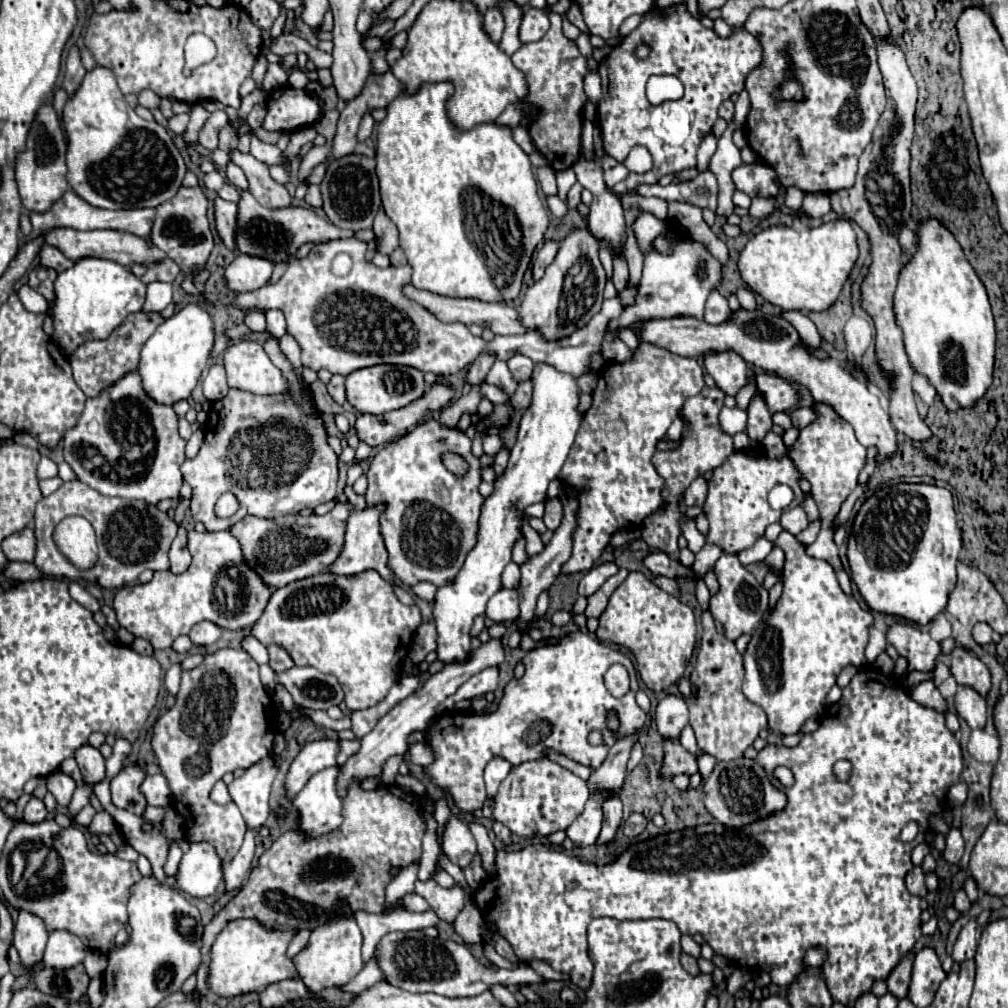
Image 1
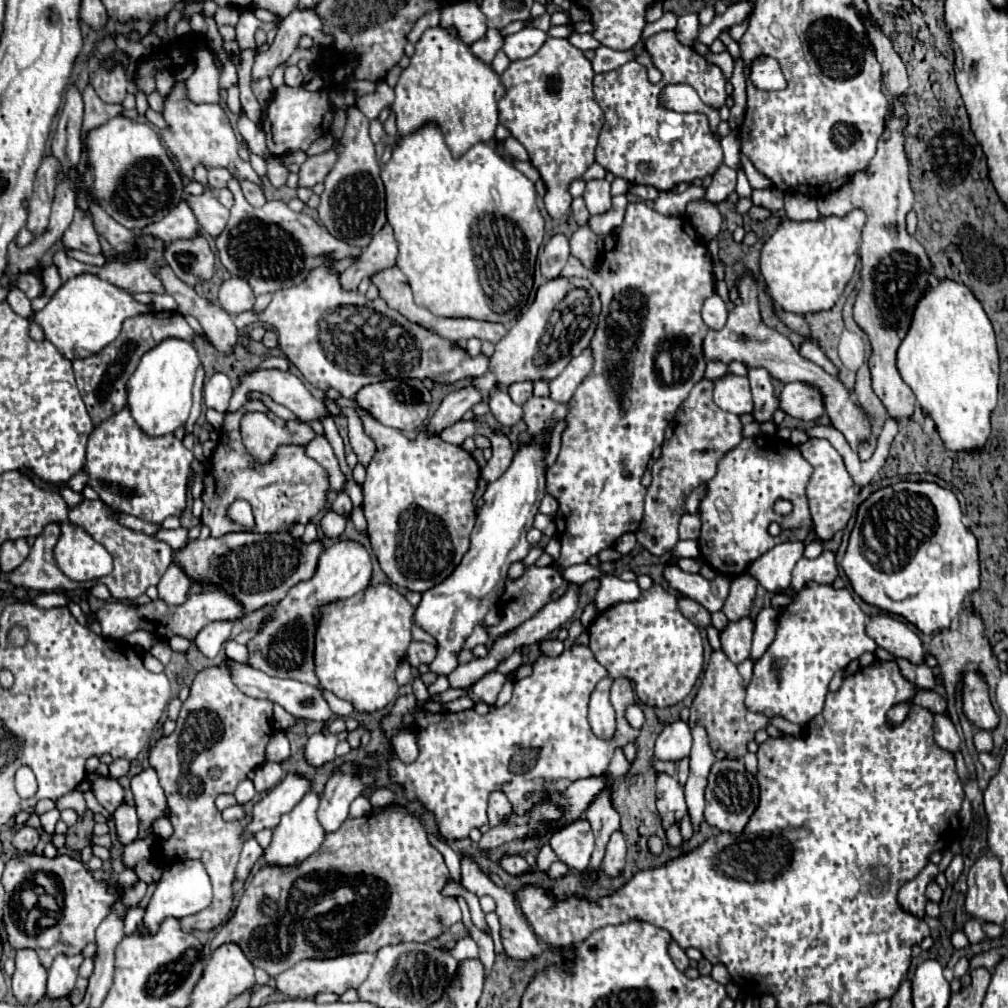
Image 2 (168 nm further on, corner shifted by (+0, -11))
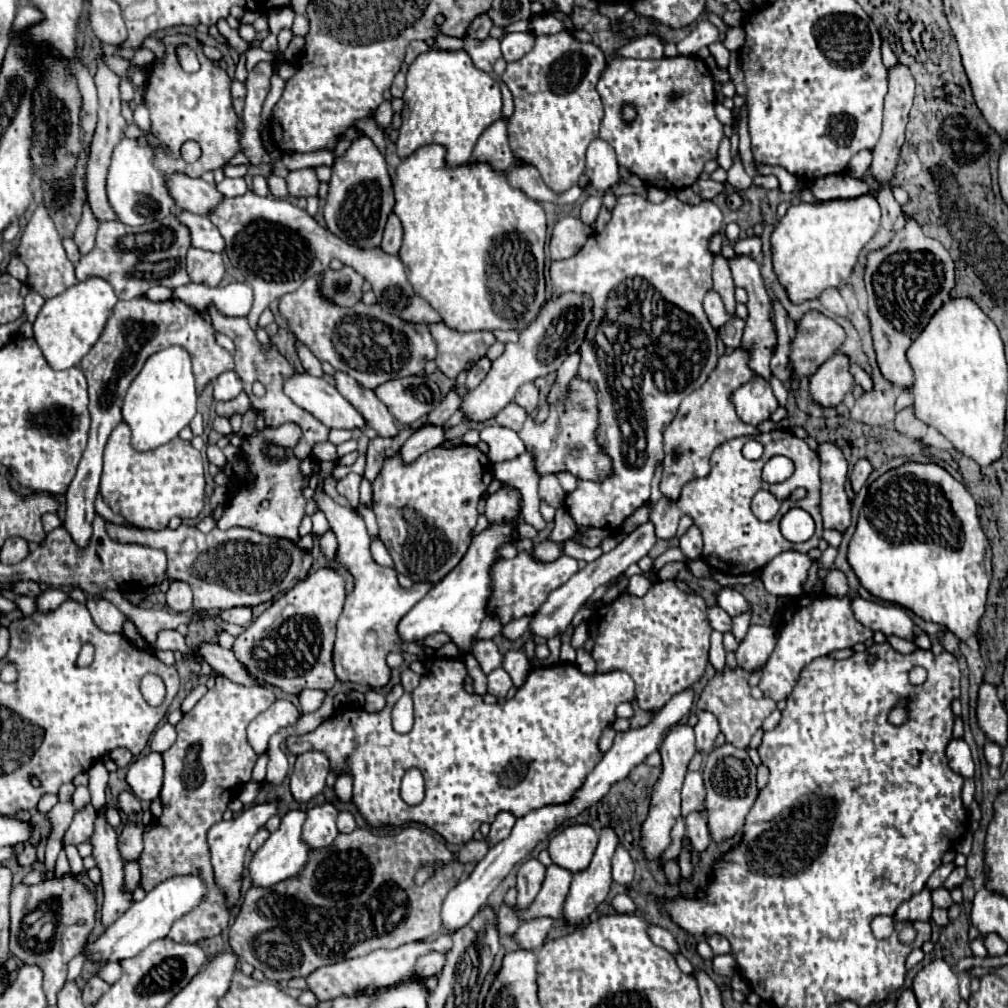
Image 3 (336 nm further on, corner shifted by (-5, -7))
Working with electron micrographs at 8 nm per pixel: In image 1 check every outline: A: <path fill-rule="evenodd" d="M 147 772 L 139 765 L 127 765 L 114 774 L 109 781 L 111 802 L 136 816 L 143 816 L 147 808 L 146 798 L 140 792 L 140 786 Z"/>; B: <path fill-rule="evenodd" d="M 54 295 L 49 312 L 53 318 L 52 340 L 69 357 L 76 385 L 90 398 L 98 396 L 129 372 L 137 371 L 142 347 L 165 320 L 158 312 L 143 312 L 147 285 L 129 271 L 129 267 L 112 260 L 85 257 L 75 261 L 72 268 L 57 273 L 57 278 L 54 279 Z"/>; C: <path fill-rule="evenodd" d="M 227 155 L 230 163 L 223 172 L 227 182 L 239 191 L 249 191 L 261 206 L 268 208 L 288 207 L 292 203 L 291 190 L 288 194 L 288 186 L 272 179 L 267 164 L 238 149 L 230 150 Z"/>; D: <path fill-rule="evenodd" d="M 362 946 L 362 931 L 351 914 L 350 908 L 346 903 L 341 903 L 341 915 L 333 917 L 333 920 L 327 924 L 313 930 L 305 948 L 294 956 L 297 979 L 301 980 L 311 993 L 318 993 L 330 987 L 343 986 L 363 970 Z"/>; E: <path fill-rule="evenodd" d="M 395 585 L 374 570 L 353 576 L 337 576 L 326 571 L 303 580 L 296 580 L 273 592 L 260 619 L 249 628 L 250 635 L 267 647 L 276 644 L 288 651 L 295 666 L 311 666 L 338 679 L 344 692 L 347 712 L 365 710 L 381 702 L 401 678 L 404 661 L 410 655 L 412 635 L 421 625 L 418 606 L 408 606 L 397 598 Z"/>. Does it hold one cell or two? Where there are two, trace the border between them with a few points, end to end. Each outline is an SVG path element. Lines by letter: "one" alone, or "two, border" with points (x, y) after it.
A: one
B: two, border (142, 311), (130, 313), (104, 339), (85, 340), (68, 356)
C: two, border (230, 162), (235, 163), (245, 175), (248, 183), (247, 190)
D: one
E: one

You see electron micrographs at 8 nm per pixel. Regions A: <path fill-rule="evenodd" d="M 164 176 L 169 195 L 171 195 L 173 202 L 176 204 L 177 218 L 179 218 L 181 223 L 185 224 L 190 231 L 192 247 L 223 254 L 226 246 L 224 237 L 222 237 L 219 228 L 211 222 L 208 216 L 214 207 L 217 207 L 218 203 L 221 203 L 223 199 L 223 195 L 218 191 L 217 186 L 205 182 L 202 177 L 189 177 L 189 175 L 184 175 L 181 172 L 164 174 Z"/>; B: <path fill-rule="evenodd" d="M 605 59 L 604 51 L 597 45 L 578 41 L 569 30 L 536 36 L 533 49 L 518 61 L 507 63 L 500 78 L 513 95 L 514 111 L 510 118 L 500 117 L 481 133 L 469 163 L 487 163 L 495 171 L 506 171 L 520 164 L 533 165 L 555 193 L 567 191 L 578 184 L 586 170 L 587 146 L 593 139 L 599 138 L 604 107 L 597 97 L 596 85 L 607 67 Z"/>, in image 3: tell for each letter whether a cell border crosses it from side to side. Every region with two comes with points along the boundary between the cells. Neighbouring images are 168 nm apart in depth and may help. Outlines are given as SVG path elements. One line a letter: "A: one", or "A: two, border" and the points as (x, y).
A: two, border (177, 210), (188, 210), (207, 216)
B: two, border (510, 118), (507, 124), (508, 146), (519, 164)

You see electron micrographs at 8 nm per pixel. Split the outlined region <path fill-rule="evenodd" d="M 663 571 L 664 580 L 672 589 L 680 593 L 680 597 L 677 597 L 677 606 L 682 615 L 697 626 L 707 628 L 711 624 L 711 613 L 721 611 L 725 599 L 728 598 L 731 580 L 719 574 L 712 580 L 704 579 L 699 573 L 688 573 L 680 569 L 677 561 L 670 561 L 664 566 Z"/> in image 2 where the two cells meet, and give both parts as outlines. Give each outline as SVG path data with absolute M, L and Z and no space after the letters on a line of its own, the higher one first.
M670 561L663 571L664 580L680 596L700 603L710 614L721 611L730 590L731 580L727 577L718 574L712 580L704 579L699 573L688 573L680 569L677 561Z
M677 597L677 606L684 617L692 620L692 623L707 628L711 624L711 614L700 603L688 597Z

